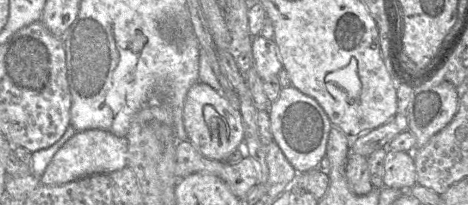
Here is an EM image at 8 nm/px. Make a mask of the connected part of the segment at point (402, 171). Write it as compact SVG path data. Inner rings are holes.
M388 149L384 161L383 184L394 189L410 189L417 184L417 174L412 152Z

